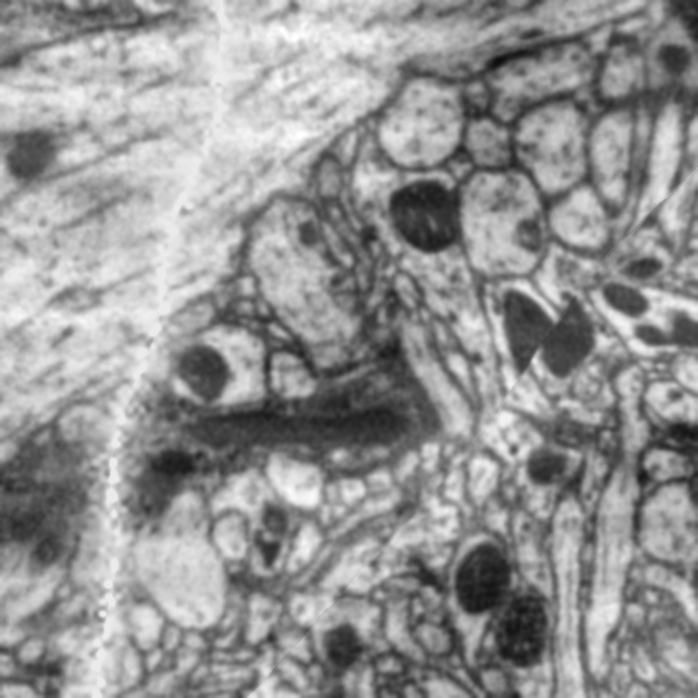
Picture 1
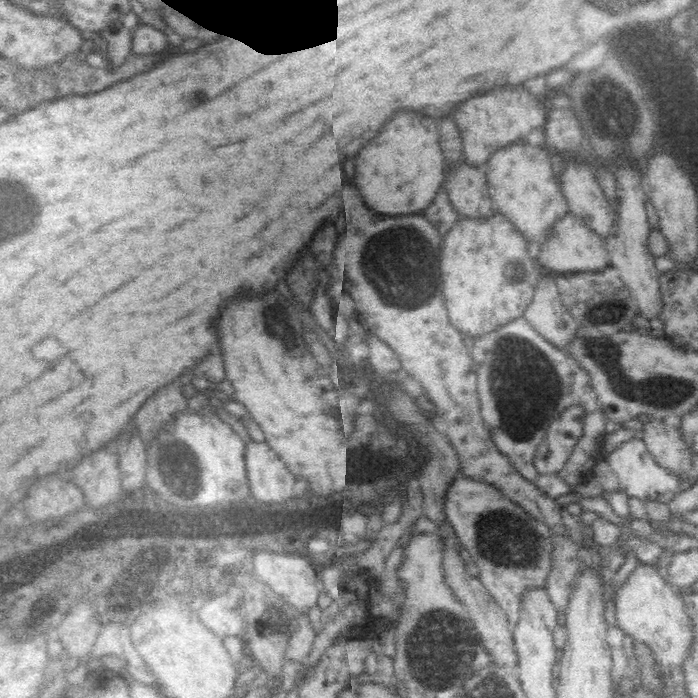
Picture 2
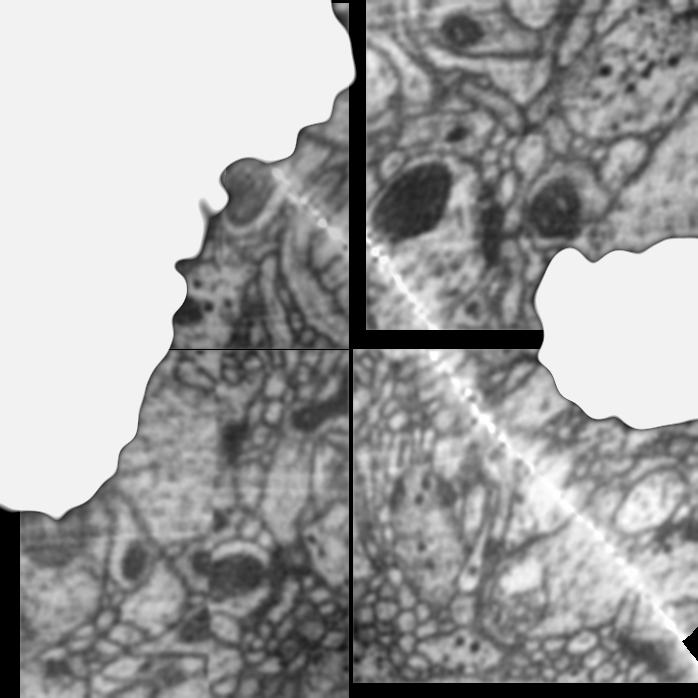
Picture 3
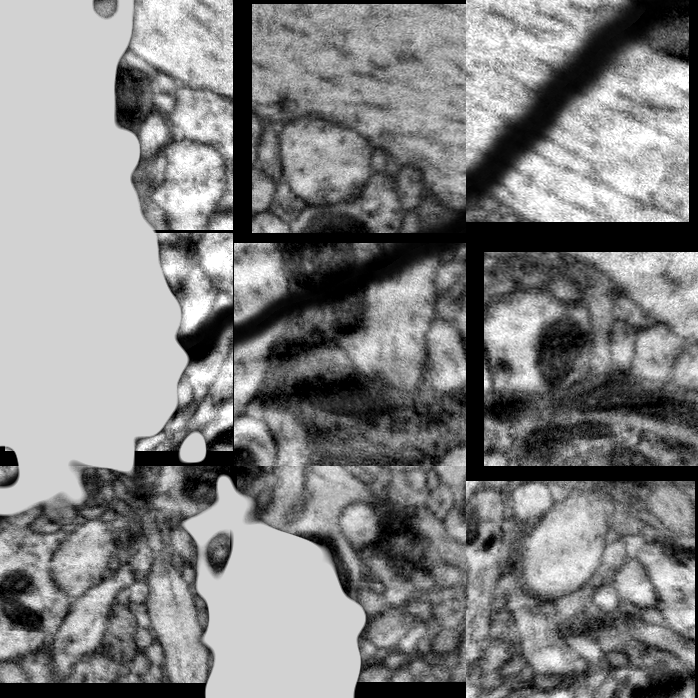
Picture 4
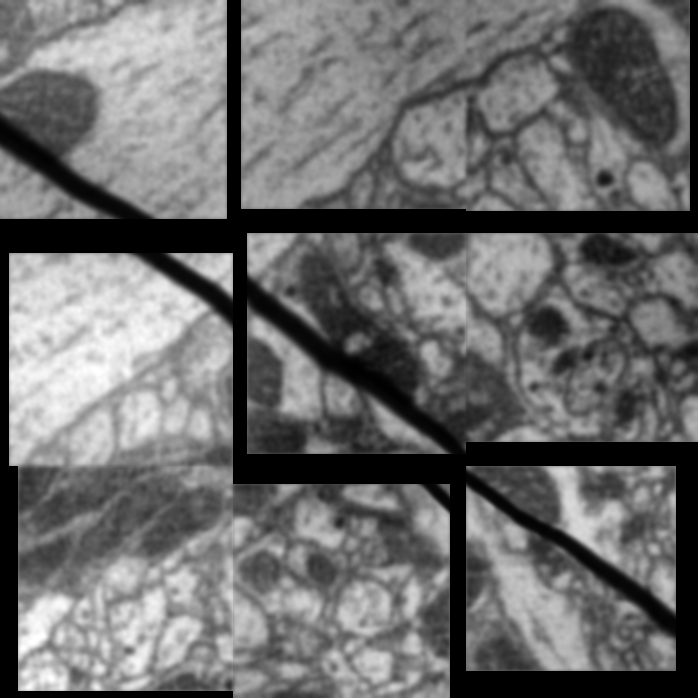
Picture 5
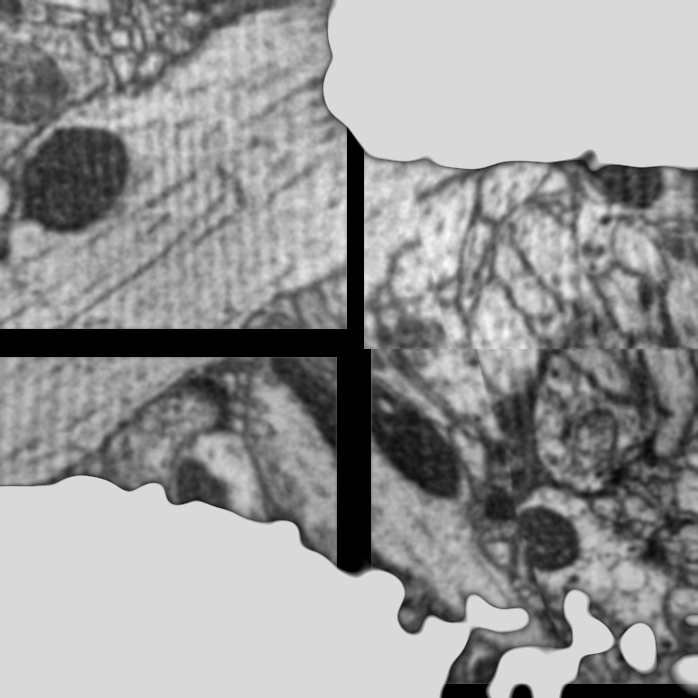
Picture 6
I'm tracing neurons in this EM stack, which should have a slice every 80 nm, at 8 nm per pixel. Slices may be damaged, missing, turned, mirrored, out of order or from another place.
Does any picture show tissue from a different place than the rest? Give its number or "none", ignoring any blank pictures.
3

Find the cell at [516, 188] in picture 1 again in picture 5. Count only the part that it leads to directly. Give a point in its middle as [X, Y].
[510, 263]

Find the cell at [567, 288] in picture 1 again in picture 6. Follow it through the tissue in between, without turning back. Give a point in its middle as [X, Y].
[606, 361]

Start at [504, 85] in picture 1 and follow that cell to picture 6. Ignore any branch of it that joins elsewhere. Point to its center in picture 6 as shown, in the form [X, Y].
[517, 178]

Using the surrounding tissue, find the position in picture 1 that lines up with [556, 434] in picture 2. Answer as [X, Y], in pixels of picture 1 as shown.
[591, 370]

